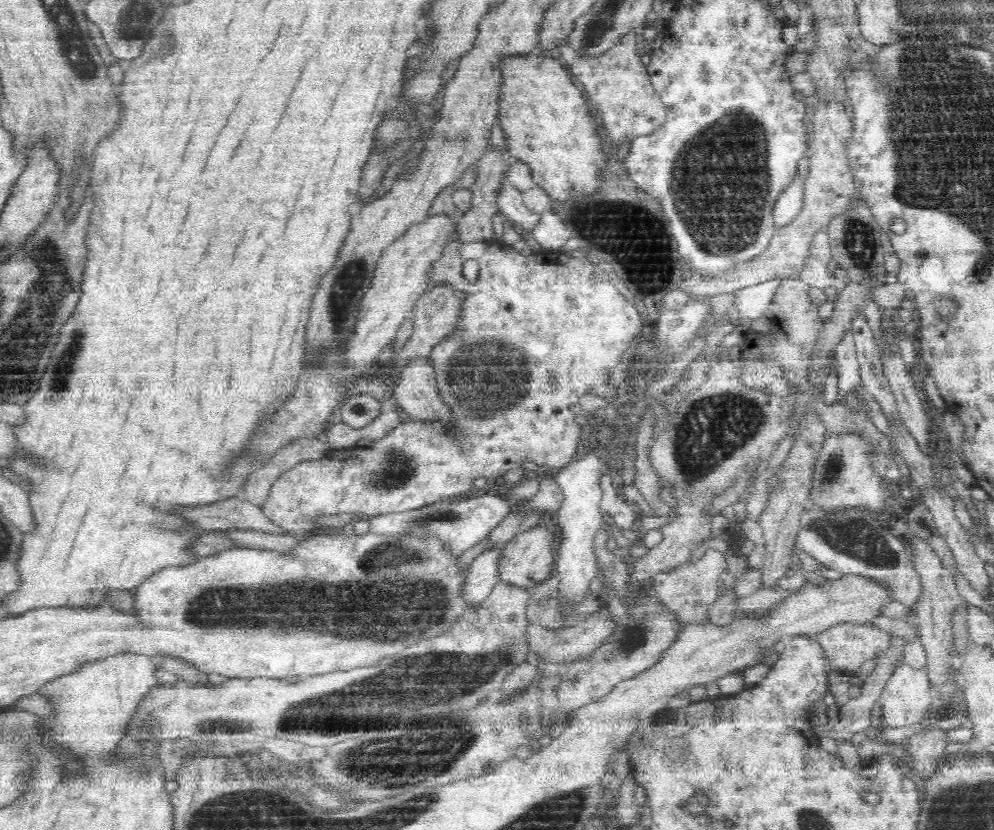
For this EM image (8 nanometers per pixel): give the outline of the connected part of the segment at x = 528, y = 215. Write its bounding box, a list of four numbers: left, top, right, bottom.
[499,184,542,236]

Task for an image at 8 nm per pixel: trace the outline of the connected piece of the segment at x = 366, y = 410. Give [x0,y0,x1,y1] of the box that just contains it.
[341,393,380,430]

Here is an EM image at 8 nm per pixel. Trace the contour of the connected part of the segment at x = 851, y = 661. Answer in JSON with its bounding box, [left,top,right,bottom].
[813,623,889,675]

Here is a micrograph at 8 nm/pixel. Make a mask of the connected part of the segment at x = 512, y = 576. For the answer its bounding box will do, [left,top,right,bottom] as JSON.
[497,524,555,590]

